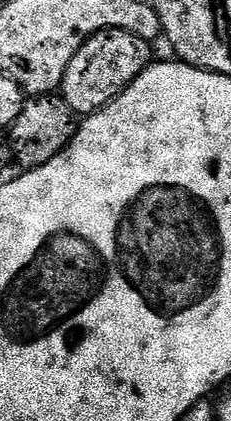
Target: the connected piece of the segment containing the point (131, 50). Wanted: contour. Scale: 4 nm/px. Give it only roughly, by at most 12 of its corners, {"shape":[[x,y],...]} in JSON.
{"shape":[[102,30],[72,56],[60,96],[103,110],[151,65],[151,43]]}

